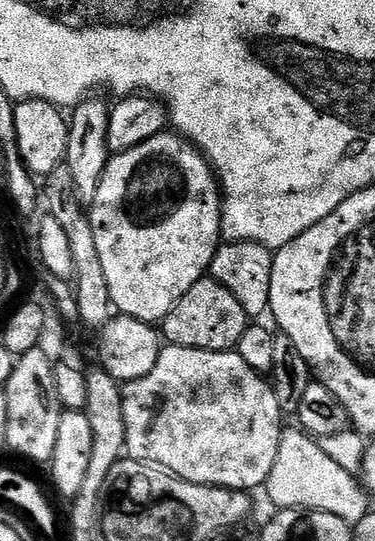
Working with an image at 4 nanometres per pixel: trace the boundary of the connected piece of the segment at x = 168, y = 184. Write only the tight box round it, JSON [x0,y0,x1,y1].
[90,147,204,325]

